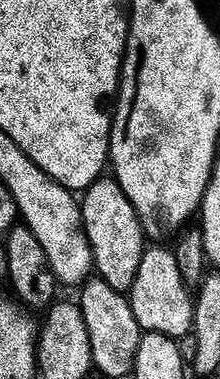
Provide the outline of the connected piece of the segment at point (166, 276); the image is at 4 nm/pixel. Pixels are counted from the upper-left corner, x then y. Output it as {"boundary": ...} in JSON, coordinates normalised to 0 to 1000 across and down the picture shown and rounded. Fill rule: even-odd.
{"boundary":[[[686,646],[655,660],[577,786],[645,876],[750,881],[759,889],[809,894],[864,876],[882,797],[814,720],[782,660],[741,652],[750,649]]]}

